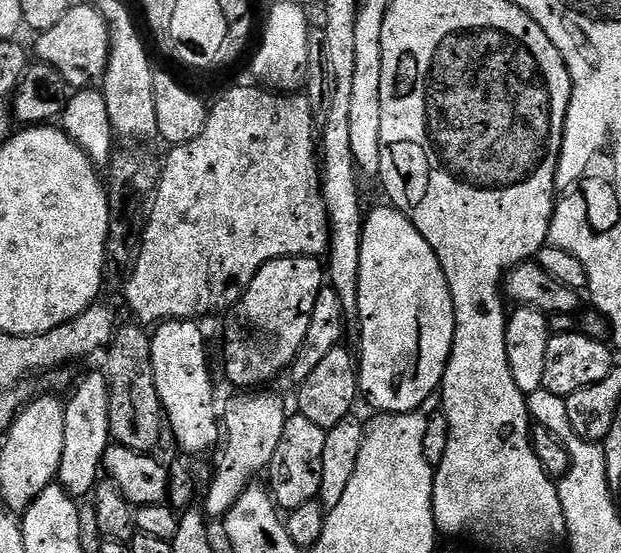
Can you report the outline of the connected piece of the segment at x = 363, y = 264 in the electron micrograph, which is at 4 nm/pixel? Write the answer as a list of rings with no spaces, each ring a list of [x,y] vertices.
[[[393,206],[386,208],[374,208],[365,213],[364,227],[362,230],[362,245],[360,246],[360,310],[358,320],[362,324],[362,356],[360,352],[360,363],[358,365],[358,382],[363,397],[370,399],[370,404],[379,413],[388,412],[416,412],[423,407],[422,403],[430,395],[437,393],[442,387],[442,375],[446,369],[446,363],[452,350],[454,341],[454,307],[452,306],[452,294],[448,290],[448,282],[432,246],[424,242],[424,234],[416,230],[412,221]]]

